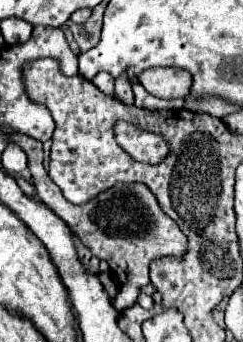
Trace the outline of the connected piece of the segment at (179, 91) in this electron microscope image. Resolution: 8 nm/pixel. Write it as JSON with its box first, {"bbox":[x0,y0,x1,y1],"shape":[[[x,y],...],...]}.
{"bbox":[138,67,192,99],"shape":[[[156,67],[156,69],[146,69],[140,73],[138,81],[144,85],[148,93],[154,97],[164,97],[164,99],[184,99],[190,93],[192,87],[192,75],[184,69],[176,67]]]}

